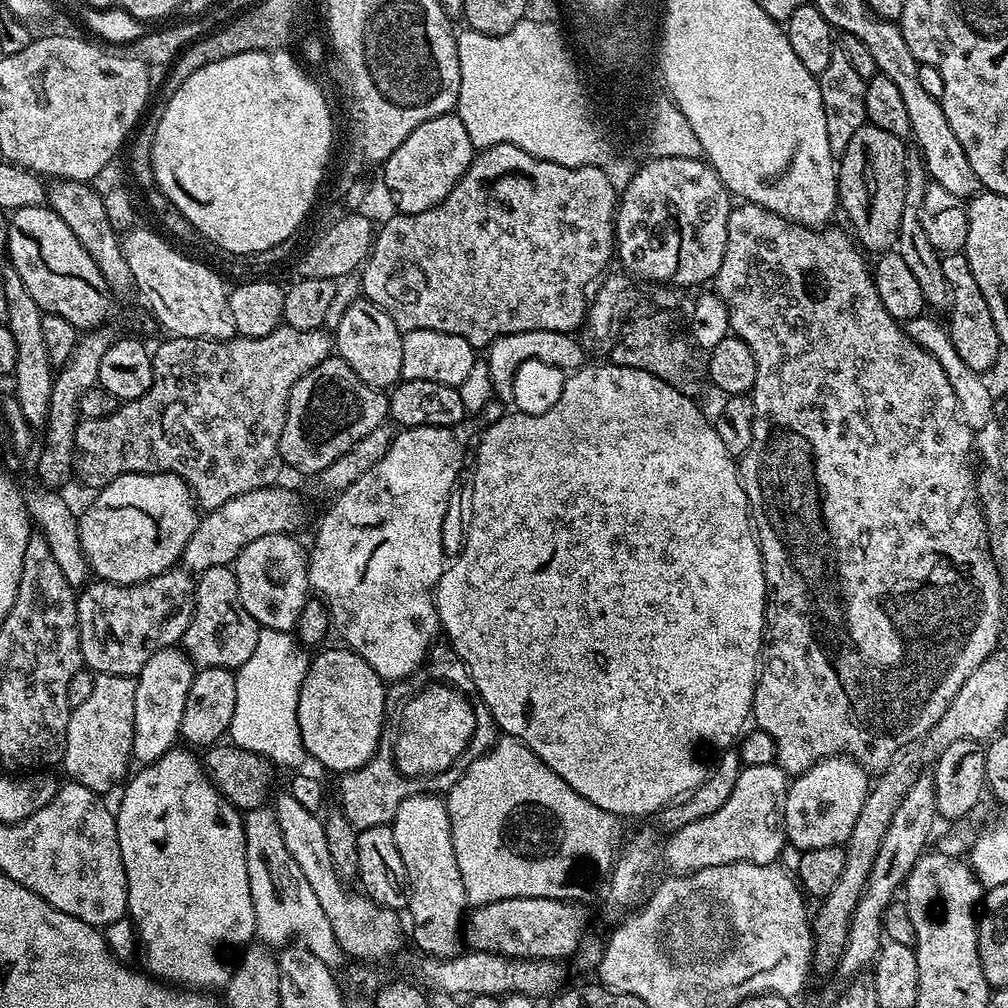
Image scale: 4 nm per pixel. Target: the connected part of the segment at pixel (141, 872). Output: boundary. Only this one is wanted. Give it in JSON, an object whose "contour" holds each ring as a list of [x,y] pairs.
{"contour":[[[174,746],[169,752],[162,754],[162,758],[158,758],[152,764],[143,765],[139,771],[140,773],[136,777],[133,775],[123,785],[122,791],[119,793],[119,795],[121,794],[120,809],[117,807],[114,815],[118,830],[118,846],[122,850],[122,866],[126,870],[126,886],[128,887],[126,916],[136,930],[142,960],[144,956],[145,966],[143,965],[143,967],[146,969],[147,975],[172,986],[183,986],[188,990],[223,989],[232,976],[232,969],[241,951],[253,943],[256,934],[254,902],[250,898],[250,874],[246,870],[246,838],[241,813],[234,805],[221,797],[220,792],[208,779],[208,773],[204,770],[201,757],[187,747]]]}

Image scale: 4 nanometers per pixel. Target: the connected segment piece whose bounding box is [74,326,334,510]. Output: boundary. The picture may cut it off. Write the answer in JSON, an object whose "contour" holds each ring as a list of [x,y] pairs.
{"contour":[[[281,326],[265,336],[241,336],[237,334],[230,340],[195,340],[185,336],[172,336],[164,339],[168,340],[162,341],[152,352],[154,378],[150,390],[146,390],[146,394],[142,394],[142,398],[123,401],[106,418],[98,418],[97,420],[81,419],[79,426],[76,428],[76,462],[74,465],[74,472],[78,480],[80,476],[82,483],[89,484],[92,490],[99,490],[122,474],[130,474],[131,472],[173,472],[188,483],[188,488],[195,496],[197,505],[204,510],[216,509],[240,494],[249,494],[252,490],[269,488],[275,485],[281,479],[279,478],[280,468],[282,469],[280,439],[282,438],[282,426],[286,422],[288,399],[294,390],[294,386],[303,376],[310,374],[310,370],[314,370],[314,366],[318,366],[323,360],[327,360],[333,355],[333,337],[327,331],[318,328],[298,330],[297,328]]]}

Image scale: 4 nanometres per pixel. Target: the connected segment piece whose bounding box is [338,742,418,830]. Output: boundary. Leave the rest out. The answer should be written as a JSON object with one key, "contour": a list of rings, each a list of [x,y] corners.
{"contour":[[[381,742],[376,747],[376,752],[358,770],[350,770],[339,777],[340,780],[340,804],[339,811],[344,813],[345,818],[353,828],[363,830],[391,825],[394,814],[398,814],[398,806],[406,802],[406,798],[416,795],[418,791],[417,781],[410,776],[403,776],[392,757],[392,744]]]}

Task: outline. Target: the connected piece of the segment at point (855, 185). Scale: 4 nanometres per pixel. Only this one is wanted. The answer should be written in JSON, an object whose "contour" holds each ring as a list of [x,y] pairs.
{"contour":[[[866,122],[850,137],[850,143],[838,158],[838,204],[848,215],[854,239],[865,253],[889,251],[900,235],[909,157],[904,152],[904,143],[901,137]]]}

